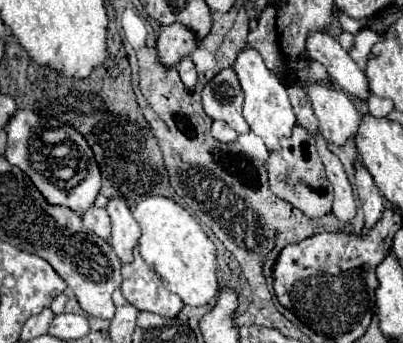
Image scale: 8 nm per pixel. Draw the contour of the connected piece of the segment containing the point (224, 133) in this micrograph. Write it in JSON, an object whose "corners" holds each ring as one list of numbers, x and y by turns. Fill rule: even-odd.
{"corners":[[213,121,211,125,211,135,219,141,219,143,229,143,229,141,235,141,237,139,237,133,223,121]]}

